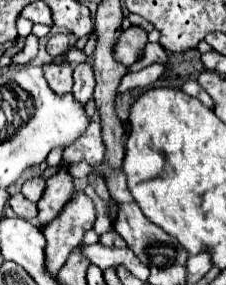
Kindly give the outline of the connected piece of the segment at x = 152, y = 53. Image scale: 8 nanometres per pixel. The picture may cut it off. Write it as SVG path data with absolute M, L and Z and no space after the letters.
M148 43L144 49L143 58L128 67L128 72L137 72L153 63L162 63L165 66L165 73L168 68L167 65L167 53L158 43Z

